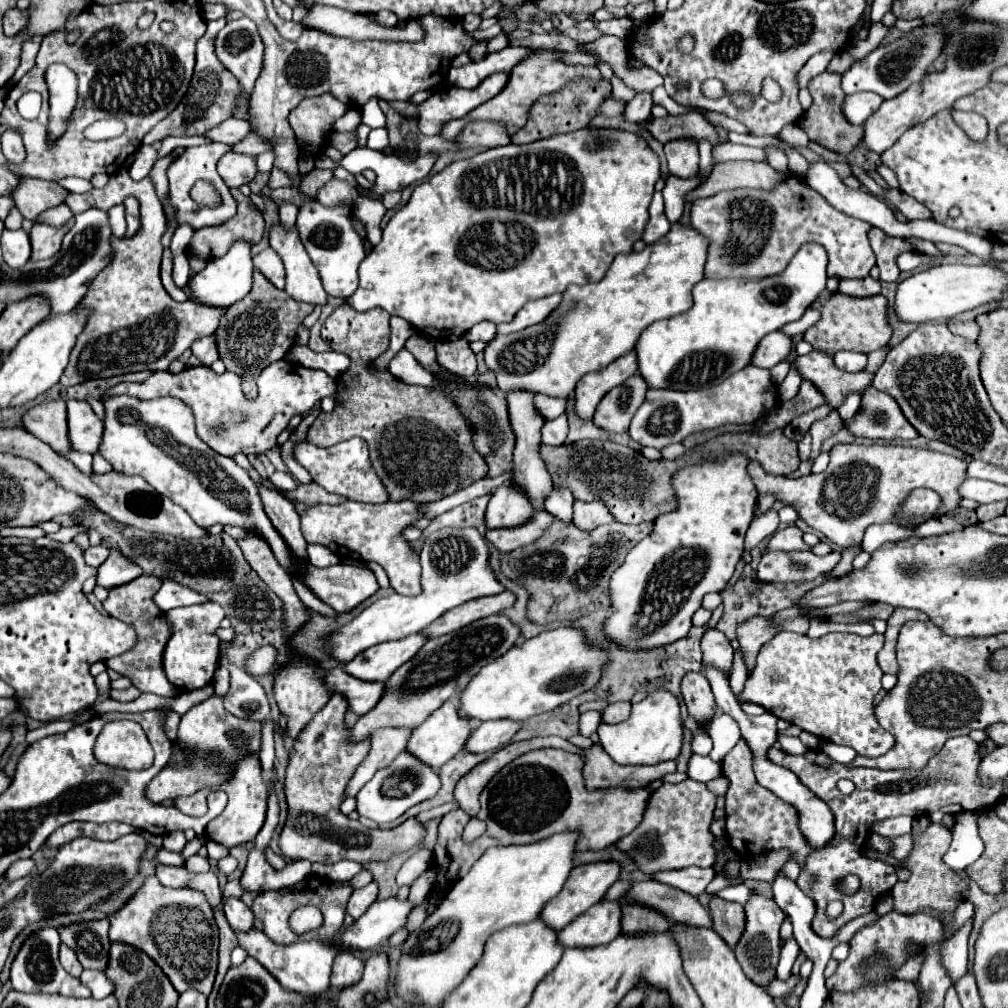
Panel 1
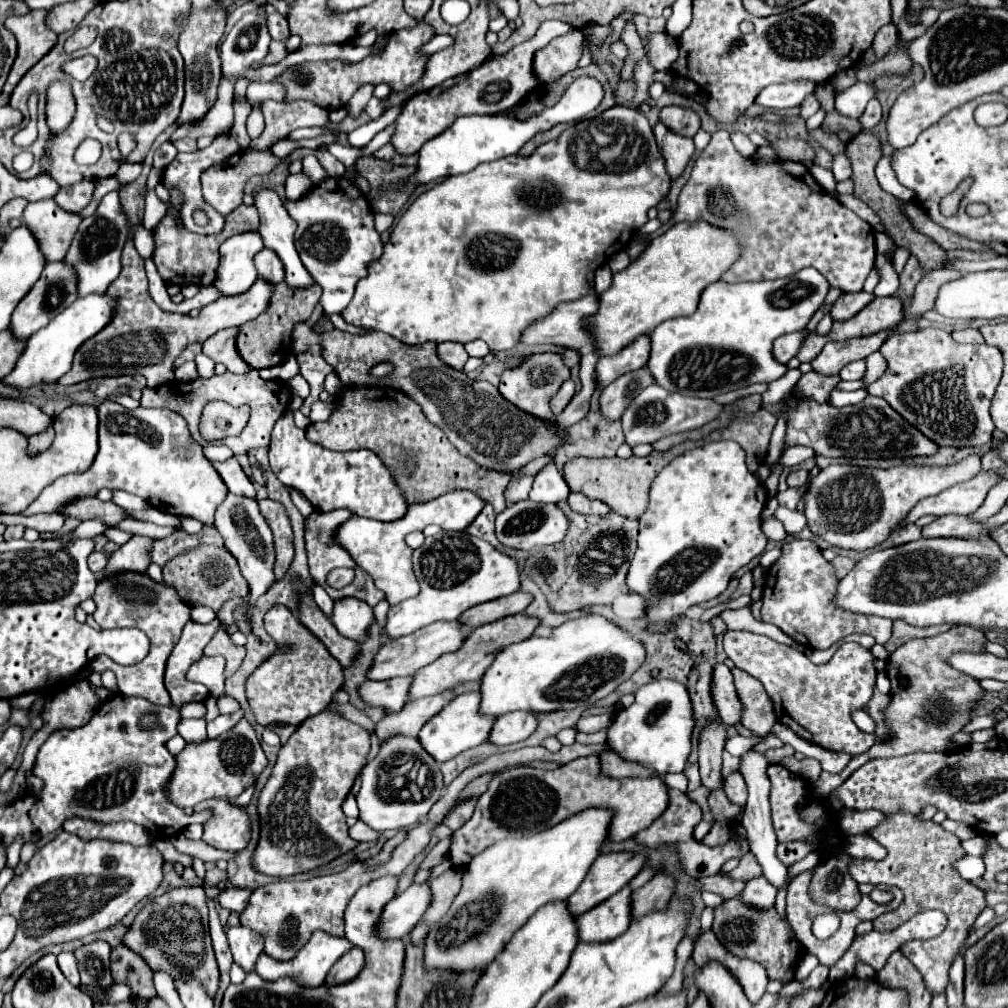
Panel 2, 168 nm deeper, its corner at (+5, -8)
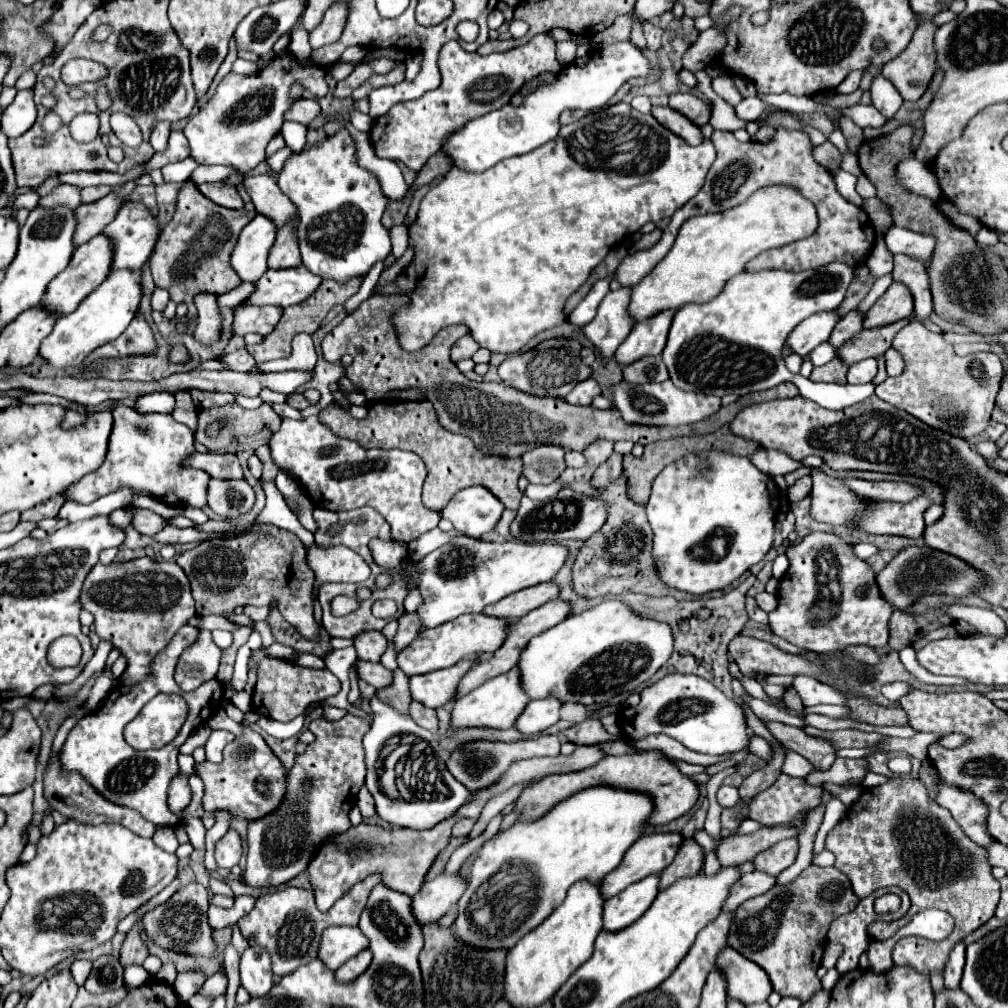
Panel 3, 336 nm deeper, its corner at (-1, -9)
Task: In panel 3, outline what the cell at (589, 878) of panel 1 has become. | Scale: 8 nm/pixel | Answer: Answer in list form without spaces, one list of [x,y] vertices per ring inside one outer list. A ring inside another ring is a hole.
[[[668,832],[668,834],[644,834],[642,838],[638,838],[624,854],[624,860],[608,874],[604,876],[602,884],[600,884],[600,890],[602,890],[602,898],[608,900],[612,896],[616,896],[618,892],[626,890],[630,884],[650,876],[650,874],[658,874],[662,872],[676,856],[680,844],[682,844],[682,834],[676,834],[676,832]]]

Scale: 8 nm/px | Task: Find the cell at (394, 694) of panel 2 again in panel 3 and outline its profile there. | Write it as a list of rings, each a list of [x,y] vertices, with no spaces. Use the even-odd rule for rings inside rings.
[[[460,660],[450,668],[412,676],[410,694],[416,702],[428,708],[440,708],[452,700],[452,692],[456,692],[456,680],[460,680],[468,668],[472,668],[472,660]]]

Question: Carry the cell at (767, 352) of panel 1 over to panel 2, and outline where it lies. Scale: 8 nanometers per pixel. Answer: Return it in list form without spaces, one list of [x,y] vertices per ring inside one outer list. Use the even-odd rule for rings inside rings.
[[[798,331],[798,333],[790,333],[790,335],[780,335],[774,341],[774,357],[780,363],[788,363],[792,357],[798,355],[802,343],[806,341],[806,333]]]

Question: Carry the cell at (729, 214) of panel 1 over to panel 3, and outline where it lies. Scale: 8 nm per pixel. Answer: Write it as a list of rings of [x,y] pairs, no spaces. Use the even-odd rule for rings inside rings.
[[[780,128],[780,130],[776,130],[776,138],[768,144],[760,144],[760,142],[742,144],[734,138],[732,132],[714,130],[710,140],[716,146],[718,156],[706,174],[704,186],[700,188],[700,192],[694,198],[690,198],[683,207],[676,210],[676,214],[672,216],[670,224],[666,226],[662,238],[652,248],[638,250],[622,260],[622,264],[616,270],[616,280],[622,286],[638,284],[638,280],[644,278],[664,258],[664,254],[668,254],[678,230],[686,220],[700,216],[700,214],[724,212],[728,208],[734,208],[742,202],[746,202],[756,190],[764,188],[764,186],[774,186],[774,184],[796,188],[804,198],[808,198],[816,206],[818,228],[808,238],[762,252],[760,256],[756,256],[754,260],[750,260],[746,264],[746,268],[744,268],[746,272],[760,272],[760,270],[804,272],[804,270],[820,268],[820,266],[826,266],[832,262],[844,262],[844,264],[856,266],[868,258],[868,254],[872,252],[874,242],[876,242],[876,232],[874,232],[874,226],[872,226],[868,214],[860,206],[854,206],[852,202],[848,202],[846,198],[842,198],[838,194],[832,174],[812,158],[812,154],[810,154],[812,142],[808,140],[808,136],[804,132]]]

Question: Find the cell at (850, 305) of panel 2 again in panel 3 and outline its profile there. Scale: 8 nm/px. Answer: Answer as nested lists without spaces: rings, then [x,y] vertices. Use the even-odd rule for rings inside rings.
[[[858,308],[850,310],[846,316],[842,316],[836,324],[836,328],[830,334],[830,342],[834,344],[834,348],[838,348],[844,340],[852,338],[856,332],[860,332],[862,328],[862,312]]]

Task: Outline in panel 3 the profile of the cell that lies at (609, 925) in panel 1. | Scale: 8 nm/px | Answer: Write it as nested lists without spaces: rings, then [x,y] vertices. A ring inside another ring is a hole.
[[[652,874],[604,902],[604,930],[620,932],[634,924],[658,896],[658,876]]]

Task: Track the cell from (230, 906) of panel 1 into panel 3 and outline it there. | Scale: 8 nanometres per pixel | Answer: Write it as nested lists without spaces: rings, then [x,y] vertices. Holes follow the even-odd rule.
[[[248,946],[240,958],[242,986],[250,996],[266,996],[272,988],[270,954],[262,946]]]

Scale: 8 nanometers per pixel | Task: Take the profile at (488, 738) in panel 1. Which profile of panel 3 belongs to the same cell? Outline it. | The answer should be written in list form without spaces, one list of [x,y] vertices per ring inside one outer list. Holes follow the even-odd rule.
[[[548,698],[548,700],[532,700],[524,712],[518,716],[514,728],[526,736],[532,734],[540,734],[546,728],[550,728],[552,724],[556,724],[560,720],[558,710],[560,710],[560,702],[556,698]]]

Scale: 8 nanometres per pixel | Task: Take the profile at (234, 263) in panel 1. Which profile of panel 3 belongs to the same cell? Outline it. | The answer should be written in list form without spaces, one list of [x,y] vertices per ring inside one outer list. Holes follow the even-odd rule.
[[[256,214],[256,218],[240,232],[240,238],[232,250],[232,268],[242,282],[256,282],[266,270],[266,256],[274,244],[276,228],[266,218]]]

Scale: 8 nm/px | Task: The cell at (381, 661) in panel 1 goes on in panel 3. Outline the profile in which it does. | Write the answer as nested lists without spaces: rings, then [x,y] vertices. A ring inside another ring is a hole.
[[[476,614],[476,616],[458,616],[448,624],[426,628],[412,644],[408,644],[404,650],[398,652],[398,668],[406,676],[416,676],[416,674],[428,674],[432,670],[448,668],[464,658],[470,658],[476,652],[494,652],[504,642],[508,624],[510,624],[508,620]]]

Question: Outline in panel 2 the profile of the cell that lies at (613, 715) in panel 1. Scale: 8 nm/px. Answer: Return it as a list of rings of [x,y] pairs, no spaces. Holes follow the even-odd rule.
[[[588,715],[588,717],[580,717],[574,729],[580,733],[596,733],[602,727],[608,727],[610,723],[612,723],[610,715]]]

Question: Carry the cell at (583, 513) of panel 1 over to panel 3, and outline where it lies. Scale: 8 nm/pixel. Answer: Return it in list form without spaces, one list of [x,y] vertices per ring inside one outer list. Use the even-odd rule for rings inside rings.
[[[612,454],[602,466],[598,466],[598,470],[592,476],[592,488],[596,488],[598,492],[606,492],[612,484],[618,482],[622,474],[622,456],[620,454]]]

